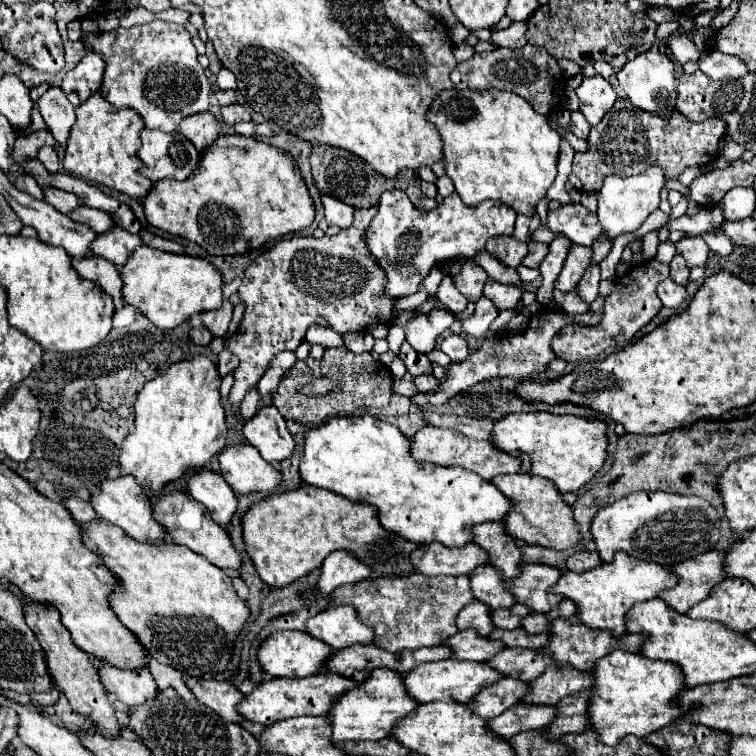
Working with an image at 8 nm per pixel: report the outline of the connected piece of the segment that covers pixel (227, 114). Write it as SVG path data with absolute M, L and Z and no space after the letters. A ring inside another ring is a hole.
M229 104L229 106L223 106L221 108L221 116L223 116L223 122L227 124L239 124L239 122L249 122L251 116L249 112L241 106L241 104Z

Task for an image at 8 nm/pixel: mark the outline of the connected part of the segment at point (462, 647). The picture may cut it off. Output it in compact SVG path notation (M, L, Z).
M469 630L457 632L445 644L453 650L451 658L469 660L469 662L485 662L505 648L503 644L497 644L497 640L477 636L477 632L469 632Z

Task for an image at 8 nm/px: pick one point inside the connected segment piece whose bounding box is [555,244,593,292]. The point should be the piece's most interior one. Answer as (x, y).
(579, 258)

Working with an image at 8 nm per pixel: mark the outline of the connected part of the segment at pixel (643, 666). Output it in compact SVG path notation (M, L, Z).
M615 650L609 656L601 658L593 670L593 694L589 696L589 726L597 732L597 740L613 746L621 736L635 734L639 738L649 736L657 728L679 718L681 710L675 708L673 698L685 690L681 684L681 672L675 664L665 660L649 660L641 654L631 654L623 650Z

